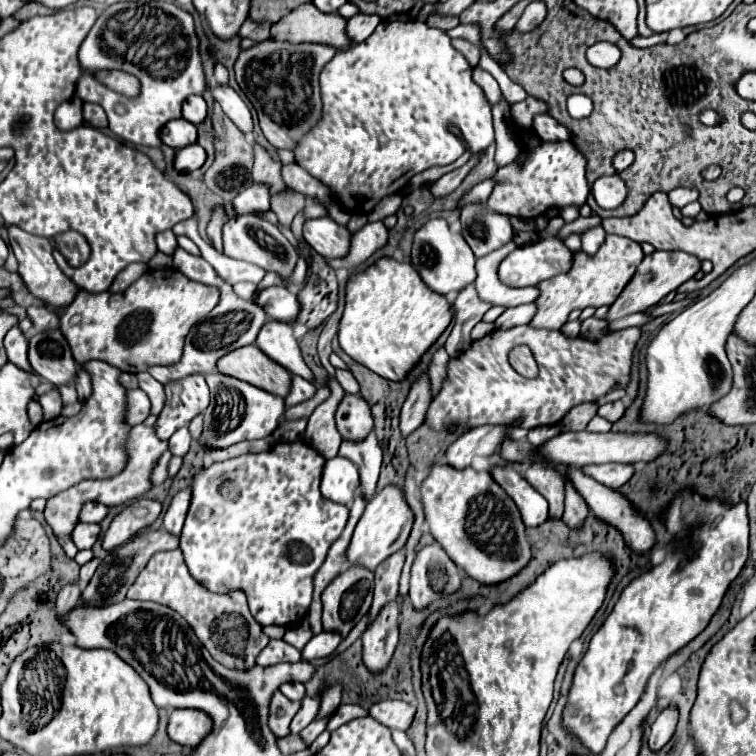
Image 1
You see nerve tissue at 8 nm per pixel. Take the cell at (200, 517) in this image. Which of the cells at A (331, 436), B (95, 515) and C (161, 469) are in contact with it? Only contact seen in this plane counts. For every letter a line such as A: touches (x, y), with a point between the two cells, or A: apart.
A: touches (314, 448)
B: apart
C: apart

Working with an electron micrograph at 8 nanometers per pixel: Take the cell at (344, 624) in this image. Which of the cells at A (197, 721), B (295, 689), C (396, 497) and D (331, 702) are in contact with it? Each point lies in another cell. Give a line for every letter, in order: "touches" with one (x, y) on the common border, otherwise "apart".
A: apart
B: apart
C: touches (361, 566)
D: apart

